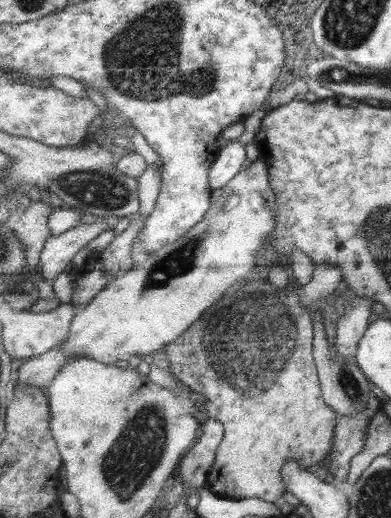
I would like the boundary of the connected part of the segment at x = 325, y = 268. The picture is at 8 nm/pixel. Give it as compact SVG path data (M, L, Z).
M315 264L311 281L298 288L300 303L303 308L309 308L315 300L325 298L338 288L343 281L341 271L330 264Z

